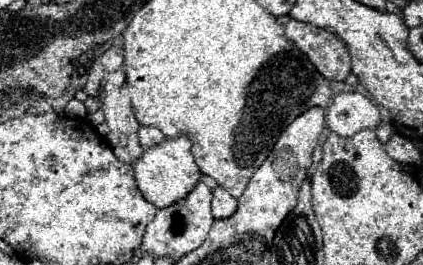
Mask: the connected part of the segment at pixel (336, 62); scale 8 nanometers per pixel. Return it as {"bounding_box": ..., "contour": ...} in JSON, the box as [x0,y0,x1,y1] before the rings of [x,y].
{"bounding_box":[285,19,349,81],"contour":[[[293,19],[285,25],[285,31],[287,37],[307,53],[325,79],[345,81],[349,75],[349,51],[331,31]]]}

